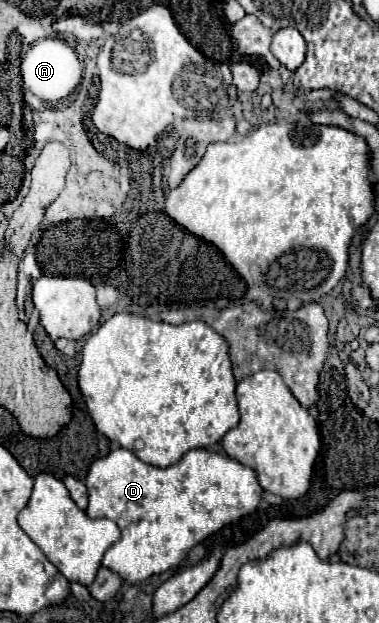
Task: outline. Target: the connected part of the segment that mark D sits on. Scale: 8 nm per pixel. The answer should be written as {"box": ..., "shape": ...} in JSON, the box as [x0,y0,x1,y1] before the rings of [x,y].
{"box":[85,449,263,583],"shape":[[[127,449],[112,451],[89,467],[85,479],[89,507],[85,513],[91,519],[111,519],[121,529],[121,541],[105,553],[101,565],[117,573],[127,583],[141,583],[151,575],[159,575],[177,567],[197,543],[219,531],[223,525],[253,513],[263,493],[255,473],[249,467],[243,467],[239,461],[211,453],[207,449],[191,449],[181,457],[181,461],[167,469],[147,465]]]}

